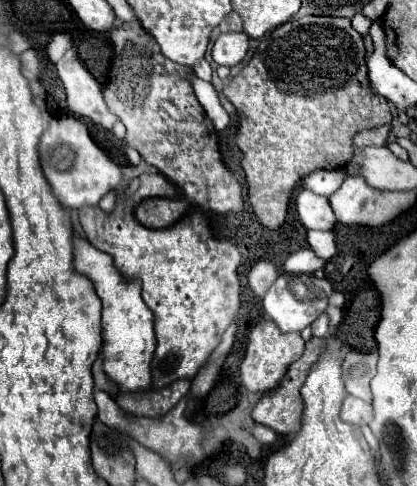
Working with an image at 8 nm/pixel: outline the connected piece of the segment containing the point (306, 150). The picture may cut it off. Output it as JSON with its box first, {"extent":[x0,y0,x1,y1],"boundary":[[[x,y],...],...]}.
{"extent":[223,16,391,228],"boundary":[[[303,16],[281,24],[259,42],[251,62],[225,84],[223,94],[235,106],[239,120],[245,116],[245,128],[239,124],[235,140],[243,152],[241,166],[247,176],[249,204],[267,228],[277,228],[285,220],[291,190],[299,180],[315,170],[345,168],[351,156],[351,138],[365,128],[391,122],[387,100],[371,92],[371,82],[367,80],[363,36],[353,30],[347,18]]]}

